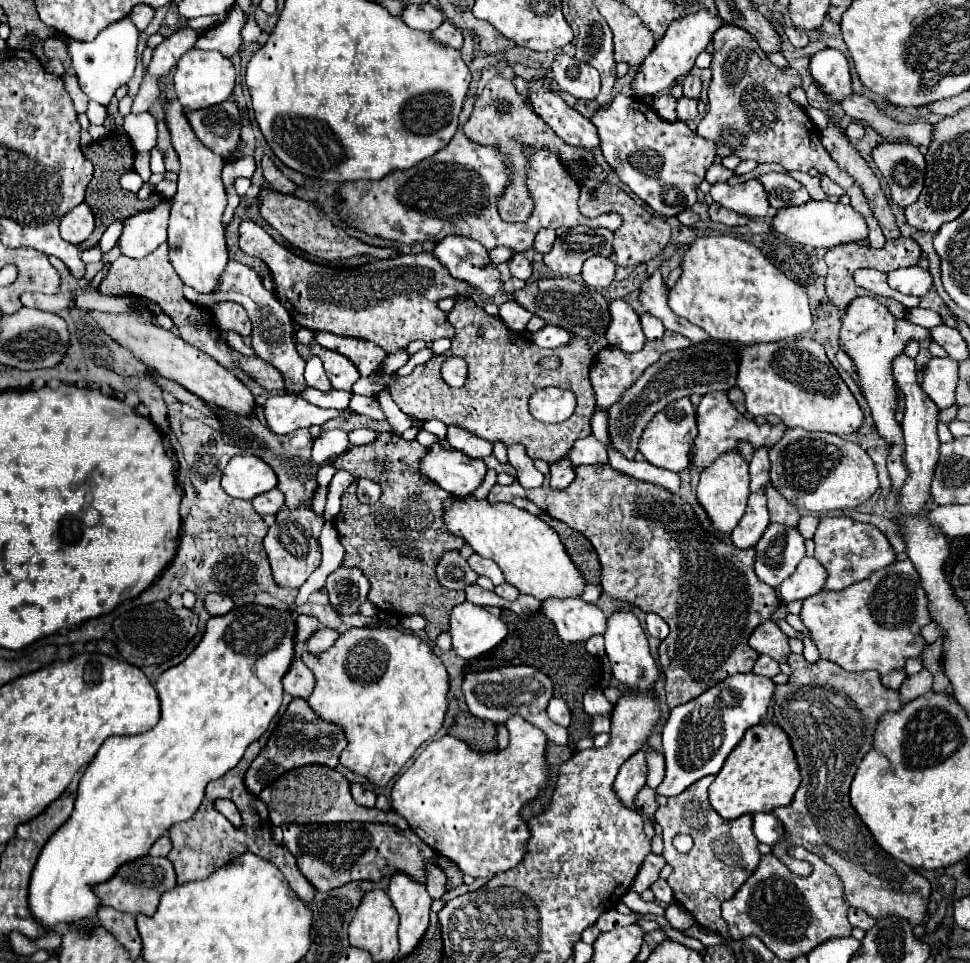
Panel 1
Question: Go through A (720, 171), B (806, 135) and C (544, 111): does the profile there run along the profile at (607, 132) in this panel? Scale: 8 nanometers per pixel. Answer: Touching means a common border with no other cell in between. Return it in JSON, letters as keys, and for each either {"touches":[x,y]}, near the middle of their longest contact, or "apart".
{"A":{"touches":[707,170]},"B":{"touches":[708,139]},"C":{"touches":[596,131]}}

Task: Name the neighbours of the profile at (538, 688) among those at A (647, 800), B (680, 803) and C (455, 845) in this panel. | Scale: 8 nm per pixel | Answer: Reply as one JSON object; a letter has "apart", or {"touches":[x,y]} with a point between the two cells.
{"A":"apart","B":"apart","C":{"touches":[528,722]}}

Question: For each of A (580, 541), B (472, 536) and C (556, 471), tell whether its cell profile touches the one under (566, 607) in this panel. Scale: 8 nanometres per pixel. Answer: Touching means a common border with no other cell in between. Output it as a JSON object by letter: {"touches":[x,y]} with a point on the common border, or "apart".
{"A":"apart","B":{"touches":[561,598]},"C":"apart"}

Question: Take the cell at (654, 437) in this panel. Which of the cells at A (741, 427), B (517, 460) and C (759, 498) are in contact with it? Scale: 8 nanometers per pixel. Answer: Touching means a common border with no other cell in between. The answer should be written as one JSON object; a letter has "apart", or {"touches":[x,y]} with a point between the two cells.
{"A":{"touches":[695,437]},"B":"apart","C":"apart"}

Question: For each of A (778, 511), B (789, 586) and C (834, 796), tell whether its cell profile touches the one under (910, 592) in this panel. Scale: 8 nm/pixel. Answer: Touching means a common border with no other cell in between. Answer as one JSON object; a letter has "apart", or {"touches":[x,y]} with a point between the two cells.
{"A":"apart","B":{"touches":[811,595]},"C":{"touches":[850,670]}}

